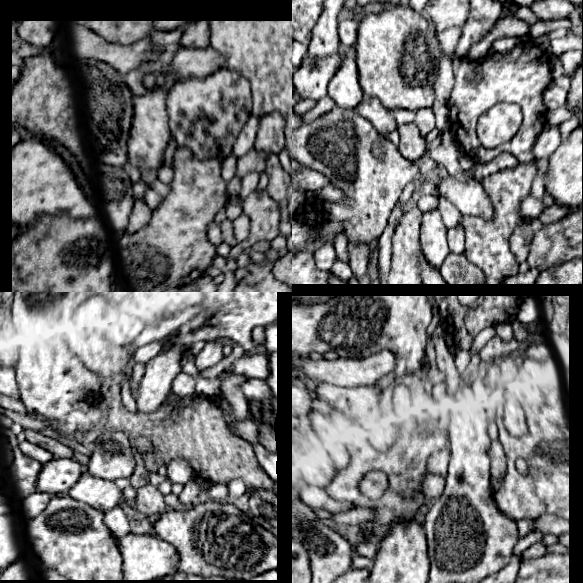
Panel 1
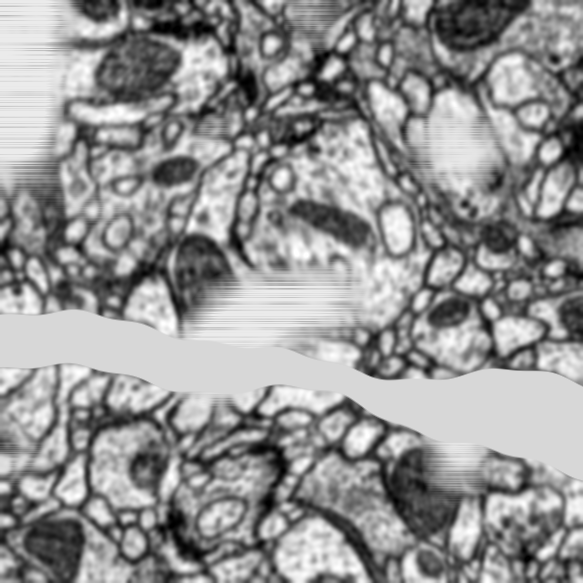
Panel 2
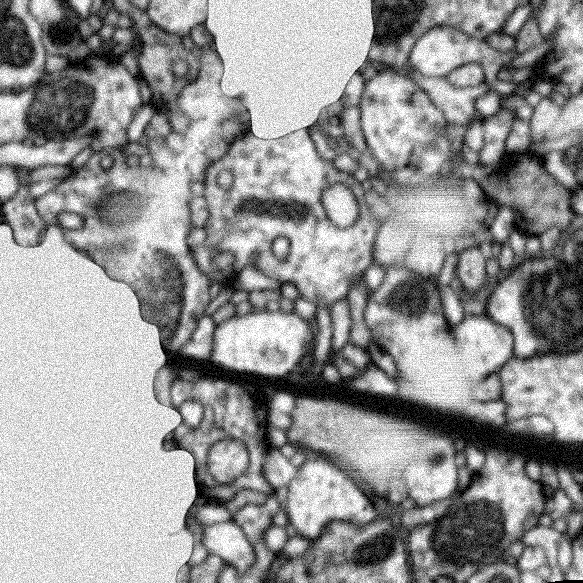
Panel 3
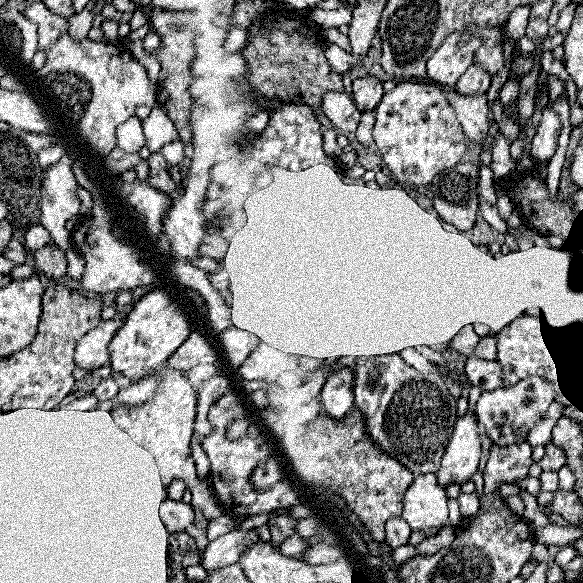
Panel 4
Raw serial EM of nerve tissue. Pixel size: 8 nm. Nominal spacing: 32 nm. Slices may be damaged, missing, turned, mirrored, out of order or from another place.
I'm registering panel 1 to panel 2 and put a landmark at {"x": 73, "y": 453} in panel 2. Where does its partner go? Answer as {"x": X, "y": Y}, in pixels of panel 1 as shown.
{"x": 343, "y": 46}

